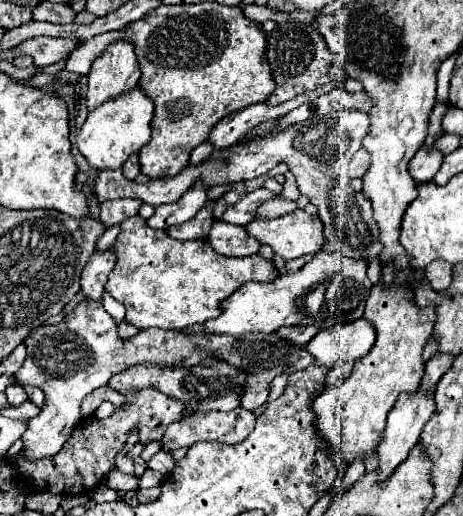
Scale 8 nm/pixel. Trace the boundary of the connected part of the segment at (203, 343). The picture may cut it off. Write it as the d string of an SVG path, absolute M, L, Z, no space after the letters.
M80 302L60 324L42 326L32 336L22 340L26 344L26 360L16 372L20 384L38 386L46 400L42 412L26 422L22 434L26 460L50 458L58 454L74 426L80 422L80 404L92 390L104 386L114 374L150 362L156 366L200 366L206 354L230 362L230 366L246 366L250 370L250 382L246 382L246 394L242 394L242 408L256 410L268 398L268 384L280 374L294 374L314 364L306 348L294 346L278 334L244 334L242 338L230 338L220 334L206 334L202 328L194 332L182 330L140 330L134 338L120 340L114 318L104 310L102 302Z

